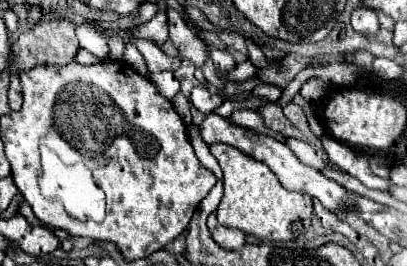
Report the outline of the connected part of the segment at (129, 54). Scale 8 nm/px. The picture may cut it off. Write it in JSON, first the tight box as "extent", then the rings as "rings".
{"extent":[122,44,150,76],"rings":[[[132,44],[124,48],[124,56],[122,56],[122,60],[124,60],[126,64],[130,64],[136,72],[142,72],[142,76],[150,76],[150,70],[146,68],[146,62],[142,60],[142,54],[140,54]]]}

